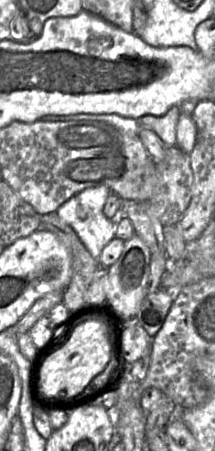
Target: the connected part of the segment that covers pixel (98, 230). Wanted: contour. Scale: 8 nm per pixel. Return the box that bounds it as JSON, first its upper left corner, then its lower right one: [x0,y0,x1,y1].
[56,186,117,259]

